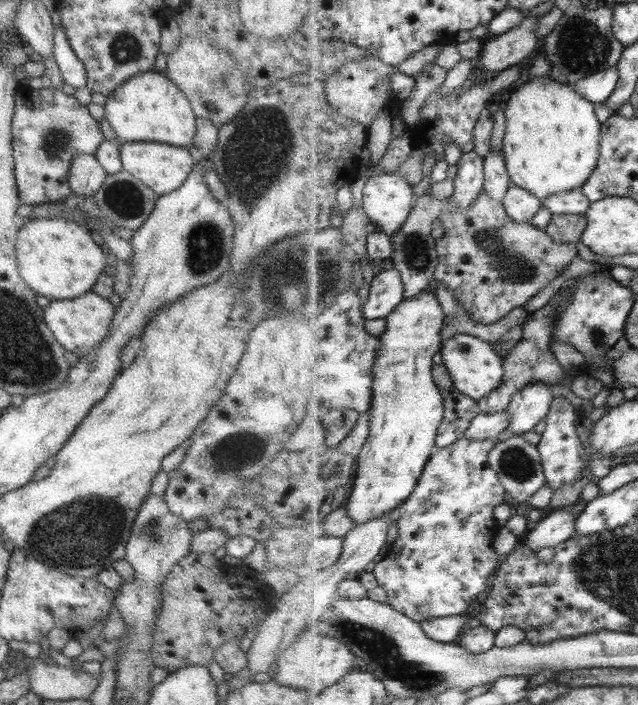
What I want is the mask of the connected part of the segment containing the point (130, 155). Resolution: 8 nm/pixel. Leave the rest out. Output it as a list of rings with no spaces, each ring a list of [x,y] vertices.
[[[127,142],[122,143],[120,150],[123,170],[141,180],[158,195],[174,192],[182,186],[196,163],[187,147],[161,142]]]

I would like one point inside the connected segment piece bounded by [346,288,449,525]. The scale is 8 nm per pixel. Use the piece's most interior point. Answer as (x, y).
(409, 408)

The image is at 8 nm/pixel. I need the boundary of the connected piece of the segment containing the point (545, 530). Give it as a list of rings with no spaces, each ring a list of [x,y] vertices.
[[[568,508],[554,510],[537,525],[531,526],[521,543],[532,553],[538,553],[542,548],[556,548],[568,542],[576,534],[578,518]]]

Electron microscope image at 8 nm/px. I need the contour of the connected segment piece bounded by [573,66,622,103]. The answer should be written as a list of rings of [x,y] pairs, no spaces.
[[[612,66],[608,70],[602,70],[602,72],[592,74],[592,76],[584,78],[584,80],[578,81],[573,86],[576,86],[580,94],[584,94],[586,98],[603,103],[610,100],[612,94],[616,92],[621,78],[620,68]]]

